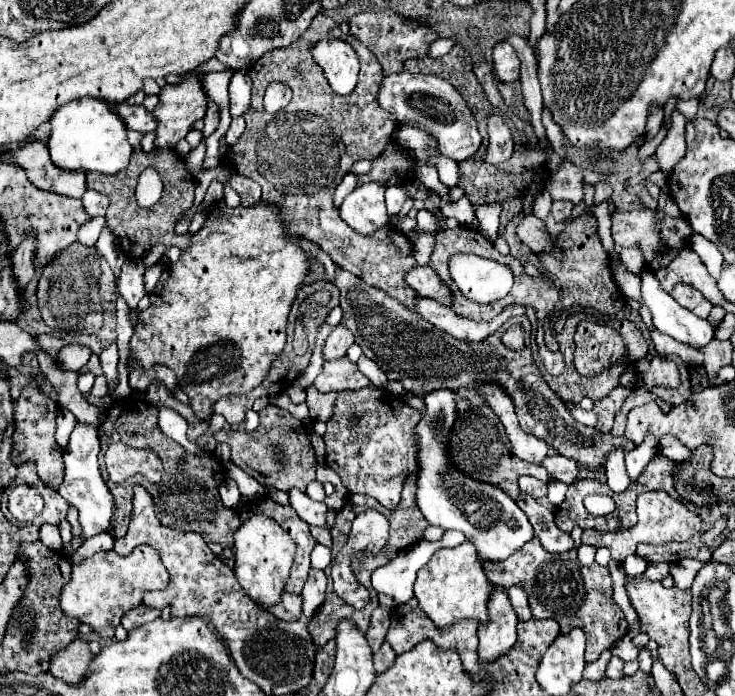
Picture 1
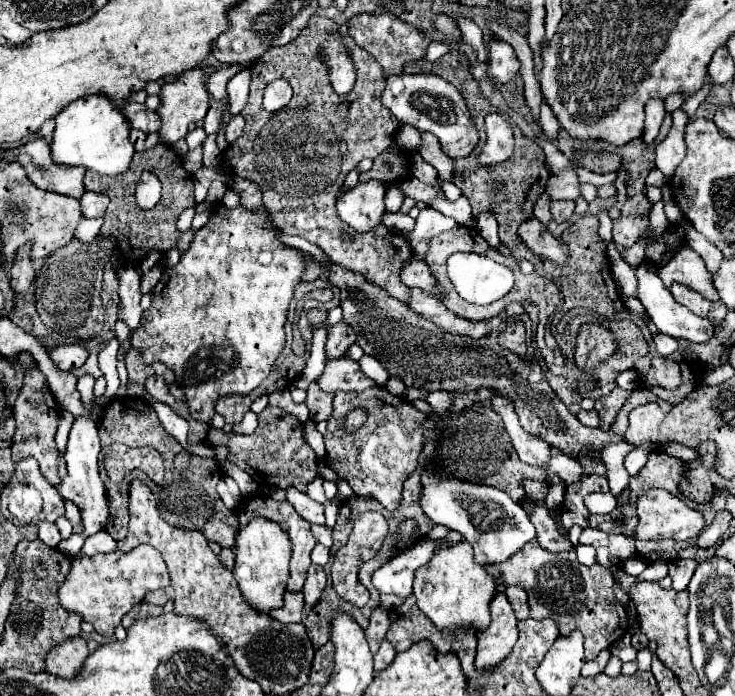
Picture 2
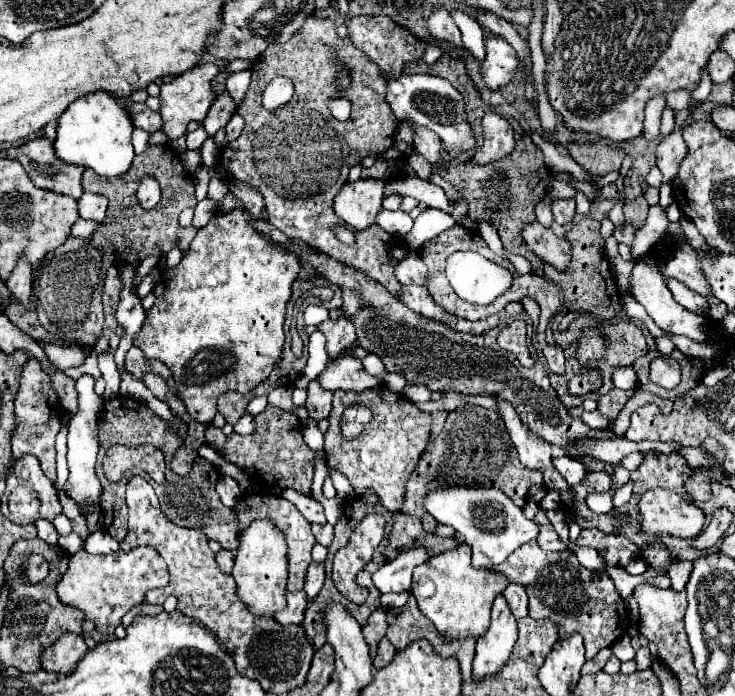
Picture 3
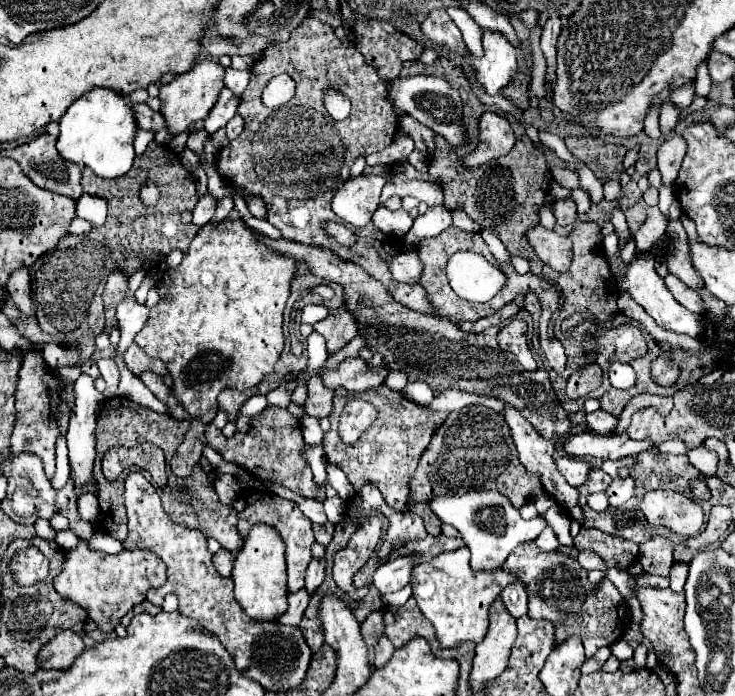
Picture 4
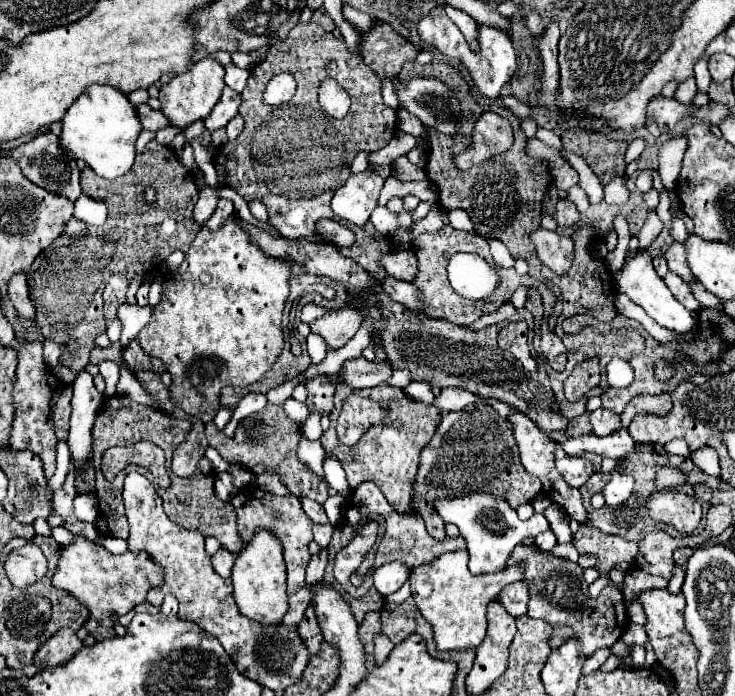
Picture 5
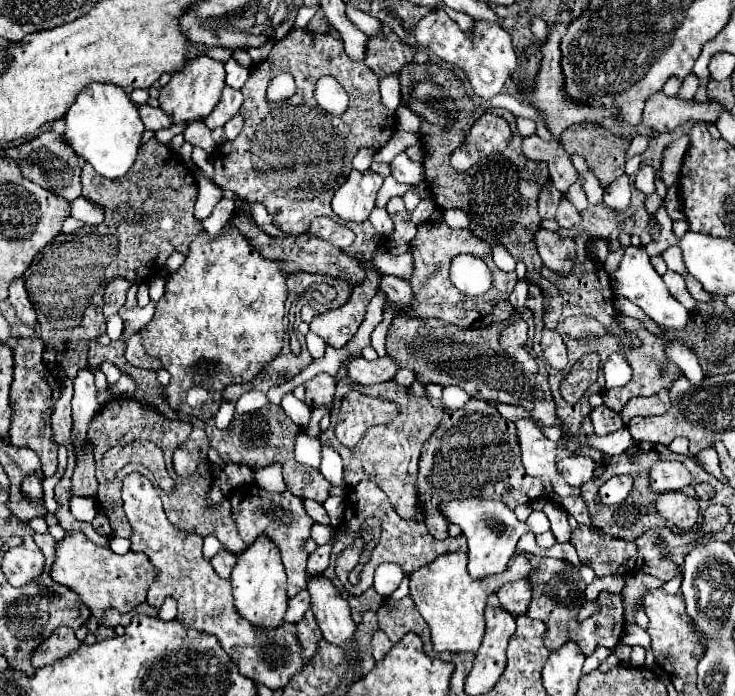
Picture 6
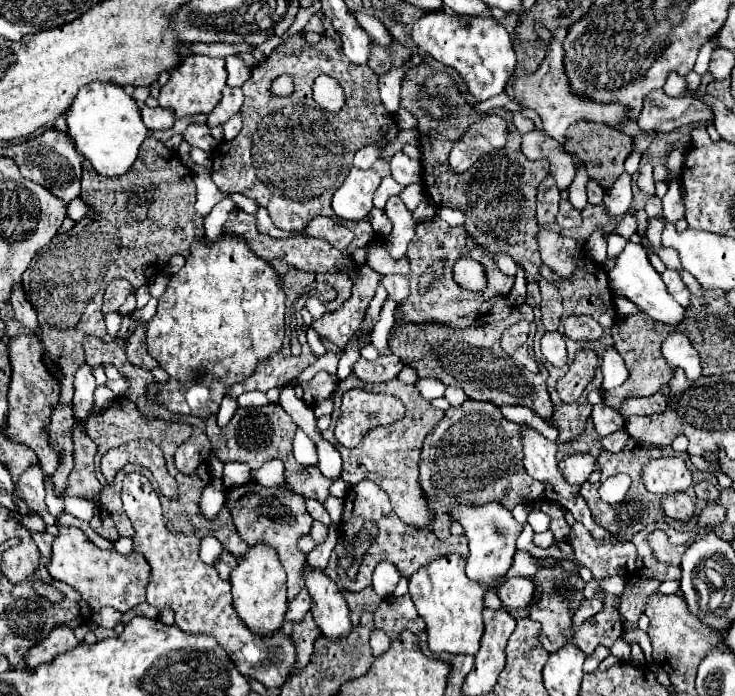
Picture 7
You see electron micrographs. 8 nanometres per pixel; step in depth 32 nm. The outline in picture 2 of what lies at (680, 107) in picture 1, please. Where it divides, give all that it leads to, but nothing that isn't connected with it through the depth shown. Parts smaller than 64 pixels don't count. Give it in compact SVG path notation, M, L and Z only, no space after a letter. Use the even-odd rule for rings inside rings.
M709 75L706 76L704 84L700 89L698 94L694 94L694 96L690 96L690 98L686 98L686 102L682 104L682 108L680 110L684 110L686 114L688 114L688 118L692 118L694 114L696 114L696 108L698 108L698 104L700 102L704 102L710 93L711 83Z

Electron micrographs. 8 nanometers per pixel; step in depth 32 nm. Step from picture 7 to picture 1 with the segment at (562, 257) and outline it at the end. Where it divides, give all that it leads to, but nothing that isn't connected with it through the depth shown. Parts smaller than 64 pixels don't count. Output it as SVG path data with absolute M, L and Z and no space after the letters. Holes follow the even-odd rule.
M534 214L524 216L524 220L516 228L516 234L526 246L530 246L530 250L534 254L540 254L540 252L550 254L550 244L552 242L548 238L548 232L544 228L544 222L540 218L536 218Z

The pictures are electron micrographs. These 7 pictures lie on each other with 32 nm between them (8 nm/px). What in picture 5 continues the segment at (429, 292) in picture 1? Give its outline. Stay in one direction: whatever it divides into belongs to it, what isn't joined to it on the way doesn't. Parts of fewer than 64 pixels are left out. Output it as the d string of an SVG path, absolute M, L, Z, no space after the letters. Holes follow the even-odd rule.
M402 250L402 252L384 256L382 266L386 268L386 272L390 276L394 276L396 280L402 280L402 282L414 282L416 274L418 274L418 260L412 250Z

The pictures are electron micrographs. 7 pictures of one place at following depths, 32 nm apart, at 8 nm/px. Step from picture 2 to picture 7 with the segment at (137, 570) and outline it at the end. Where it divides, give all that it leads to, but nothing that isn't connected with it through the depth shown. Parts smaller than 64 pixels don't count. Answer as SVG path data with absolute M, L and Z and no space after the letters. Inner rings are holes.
M58 524L58 528L60 528L60 534L54 540L52 562L48 566L48 572L50 572L50 576L54 580L60 580L60 582L72 586L74 590L78 590L80 596L88 602L88 606L94 612L98 612L104 606L112 606L112 608L116 608L120 612L128 612L130 608L134 608L134 606L138 606L138 604L142 604L146 600L146 586L150 582L150 564L146 562L146 558L142 554L132 552L128 556L122 556L122 554L118 554L114 550L102 550L102 548L94 546L86 538L86 534L82 530L74 528L74 526L60 526L60 524Z

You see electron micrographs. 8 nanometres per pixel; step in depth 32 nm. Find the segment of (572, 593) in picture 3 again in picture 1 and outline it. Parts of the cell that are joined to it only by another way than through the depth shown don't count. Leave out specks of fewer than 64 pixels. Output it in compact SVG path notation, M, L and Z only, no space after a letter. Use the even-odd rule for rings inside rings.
M534 536L510 558L502 562L482 562L482 566L488 580L494 586L524 588L534 618L556 620L560 624L562 634L568 634L574 626L586 630L588 642L585 648L585 661L594 662L600 656L600 652L612 648L620 638L626 636L628 624L624 612L612 598L612 578L608 568L596 562L592 566L582 566L576 552L578 550L572 548L570 552L550 554L542 548L540 540Z

